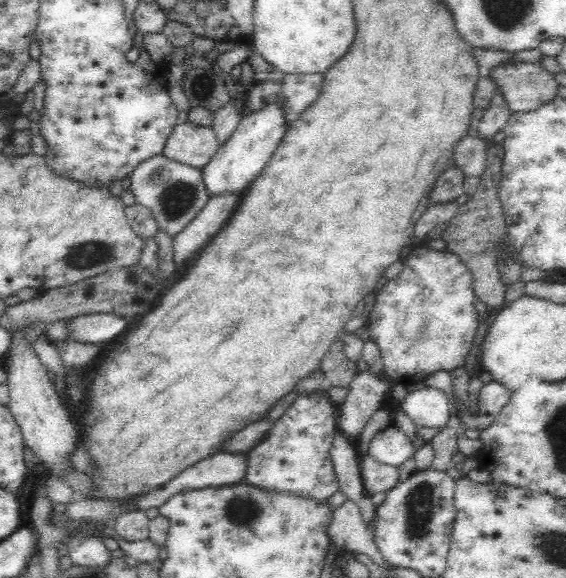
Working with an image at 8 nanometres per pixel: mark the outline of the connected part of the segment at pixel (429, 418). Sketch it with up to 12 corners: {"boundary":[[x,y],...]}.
{"boundary":[[433,386],[410,390],[399,409],[416,426],[442,429],[453,406]]}

